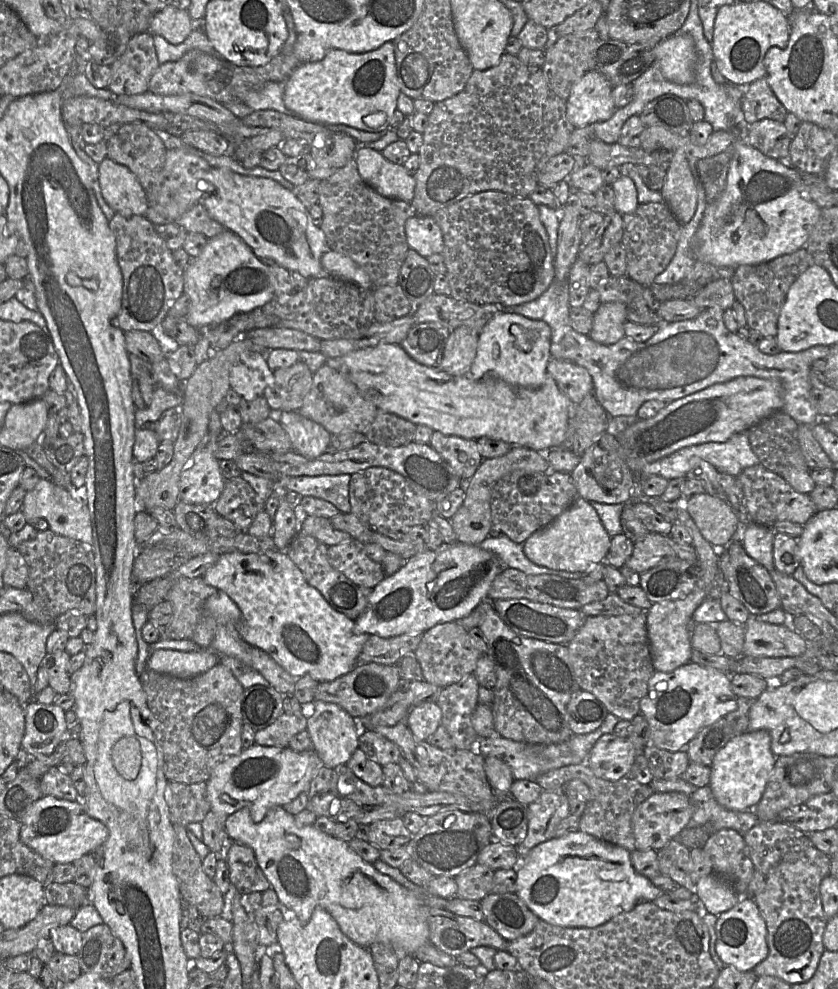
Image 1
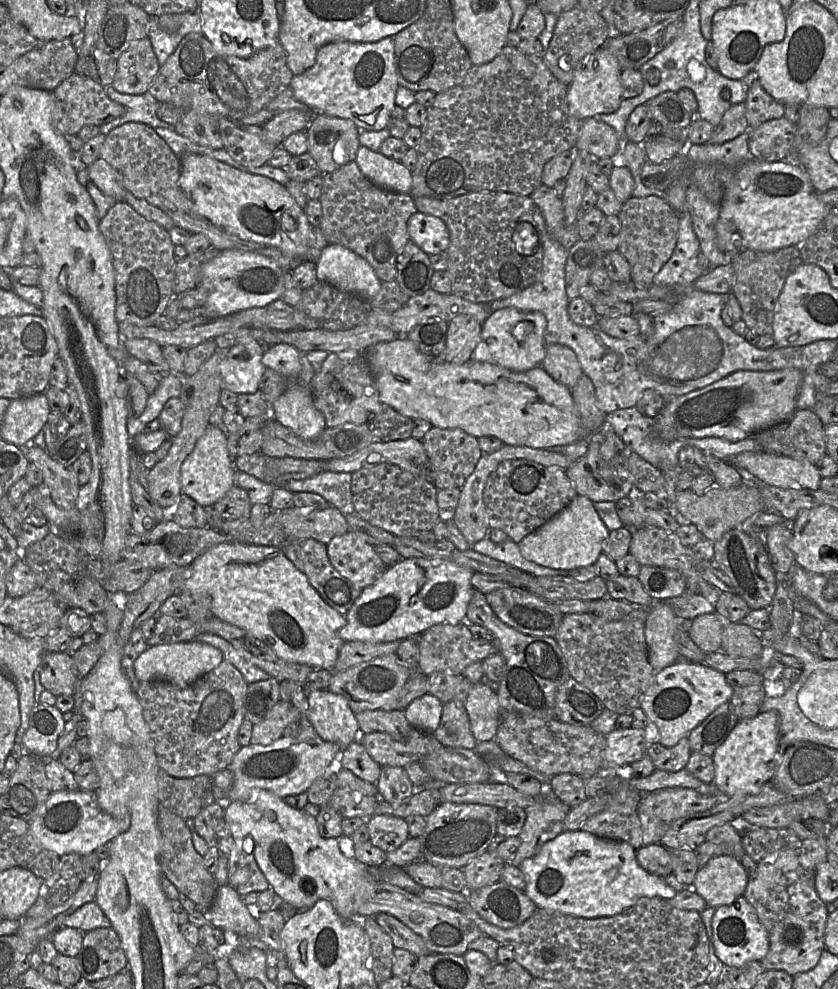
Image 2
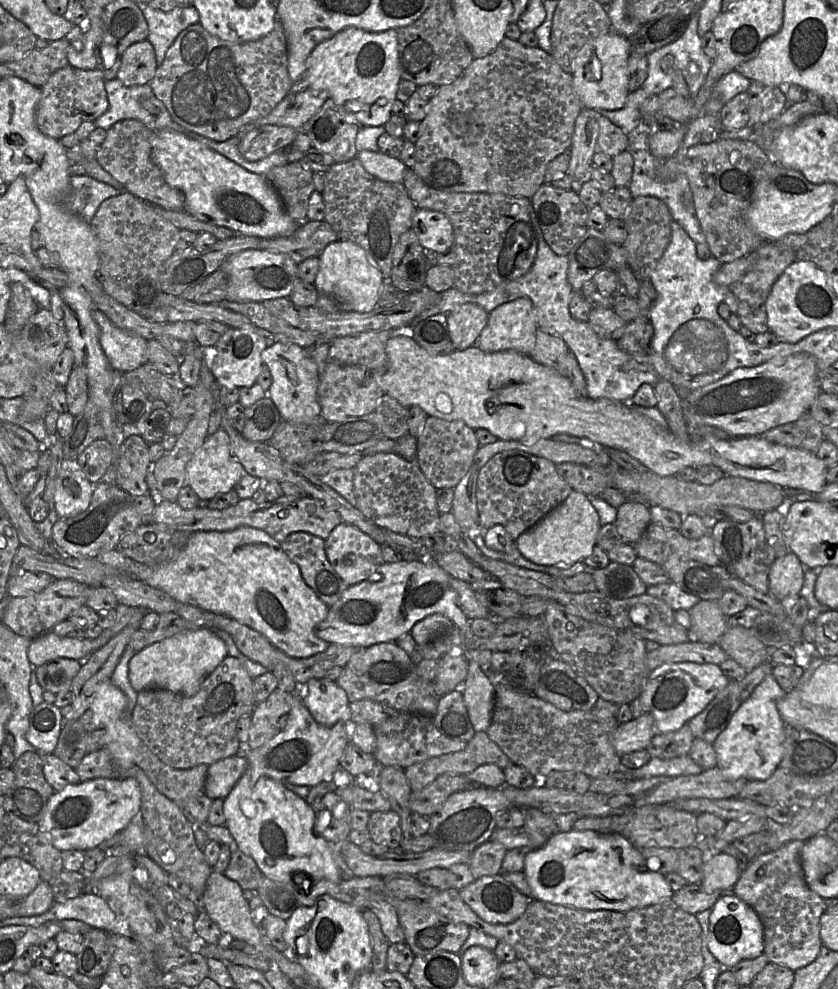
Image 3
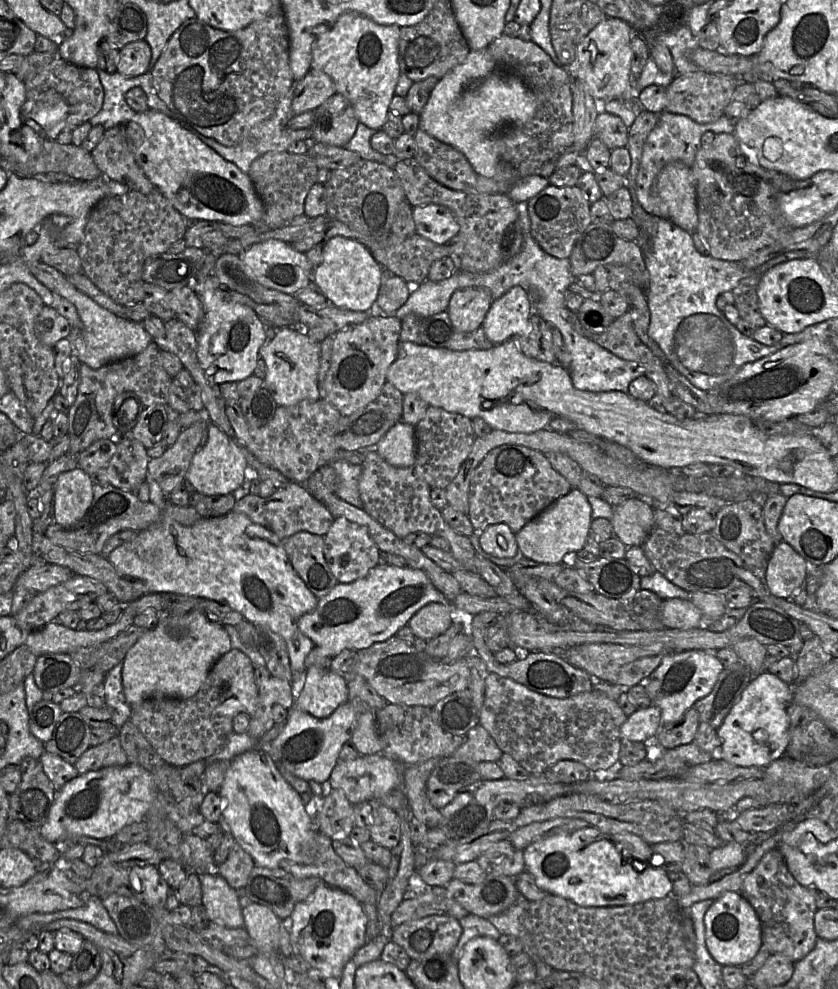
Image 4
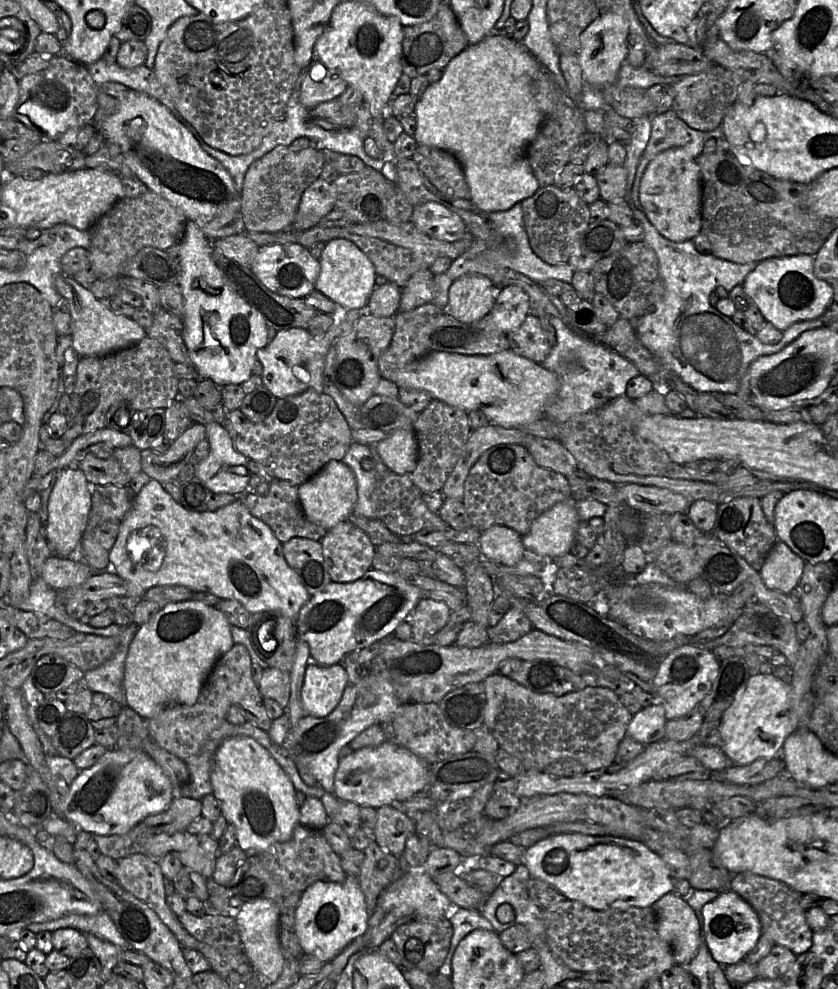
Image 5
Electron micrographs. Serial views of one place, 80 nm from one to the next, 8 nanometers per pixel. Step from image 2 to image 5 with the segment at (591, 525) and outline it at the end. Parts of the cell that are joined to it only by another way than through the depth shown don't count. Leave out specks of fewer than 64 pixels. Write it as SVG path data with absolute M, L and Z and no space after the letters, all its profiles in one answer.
M570 497L538 516L532 522L529 532L522 536L525 550L545 560L570 553L581 521L575 503L576 500Z

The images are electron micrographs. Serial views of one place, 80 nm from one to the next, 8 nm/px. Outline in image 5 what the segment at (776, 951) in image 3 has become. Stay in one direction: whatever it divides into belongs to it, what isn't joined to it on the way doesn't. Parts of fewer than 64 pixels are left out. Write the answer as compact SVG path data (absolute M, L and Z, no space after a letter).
M751 873L734 874L728 889L748 902L759 916L762 935L792 951L796 956L807 952L812 946L813 930L806 921L805 910L800 906L800 893L788 885L760 875Z

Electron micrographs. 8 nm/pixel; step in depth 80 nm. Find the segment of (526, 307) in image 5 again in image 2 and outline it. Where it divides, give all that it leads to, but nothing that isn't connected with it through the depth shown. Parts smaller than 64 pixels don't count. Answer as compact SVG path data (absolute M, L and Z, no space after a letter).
M512 307L496 310L482 325L481 340L475 347L472 360L496 364L515 372L541 367L546 354L546 328L547 320L541 312L522 312Z

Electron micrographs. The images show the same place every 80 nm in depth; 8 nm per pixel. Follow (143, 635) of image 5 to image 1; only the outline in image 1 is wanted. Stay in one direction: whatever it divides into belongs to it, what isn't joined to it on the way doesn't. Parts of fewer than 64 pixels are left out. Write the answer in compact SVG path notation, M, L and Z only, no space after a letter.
M159 649L149 656L147 668L176 678L188 679L206 672L219 662L219 655L211 650Z

